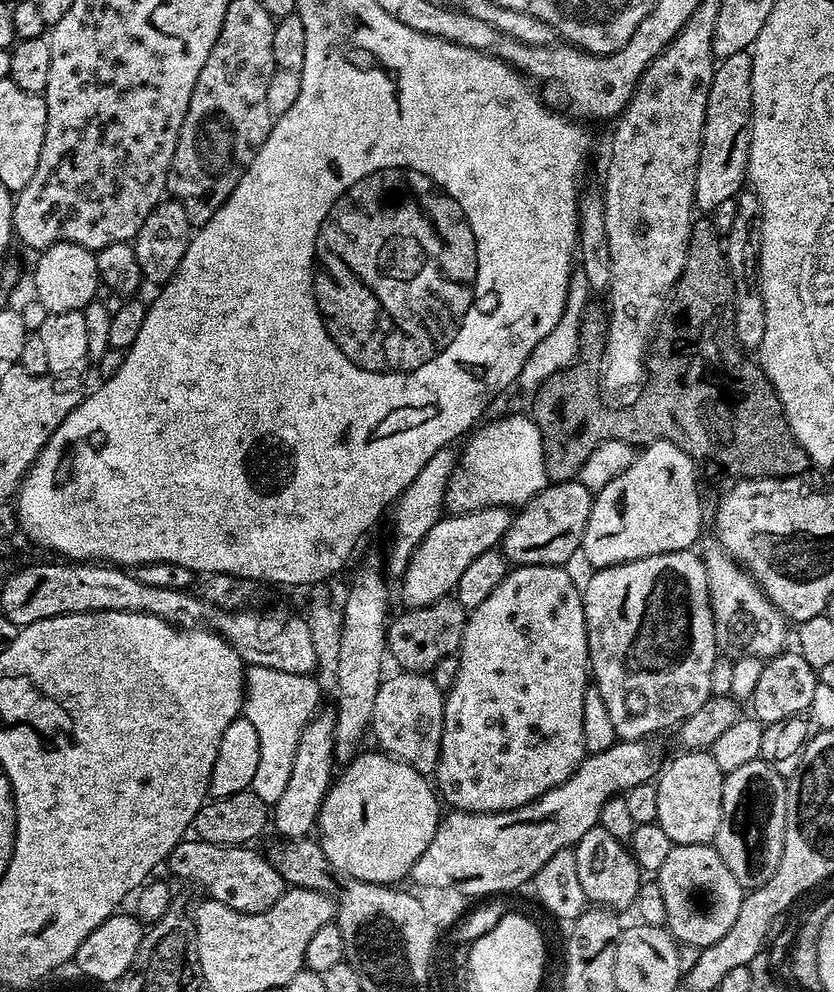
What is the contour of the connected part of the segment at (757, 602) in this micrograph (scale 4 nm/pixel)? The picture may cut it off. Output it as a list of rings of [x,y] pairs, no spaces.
[[[711,542],[702,551],[706,566],[708,593],[712,603],[714,634],[721,653],[729,657],[758,656],[771,658],[785,651],[790,640],[790,624],[786,617],[770,602],[760,585],[749,572],[733,560],[731,554],[718,542]]]

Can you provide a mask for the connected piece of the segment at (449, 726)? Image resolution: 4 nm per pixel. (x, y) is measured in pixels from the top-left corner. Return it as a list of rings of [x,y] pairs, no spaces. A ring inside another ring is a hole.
[[[521,564],[513,567],[498,586],[498,590],[494,590],[494,594],[490,594],[490,598],[486,598],[482,606],[471,609],[464,626],[464,637],[458,655],[458,678],[454,678],[454,686],[444,698],[442,746],[440,761],[436,763],[434,773],[434,784],[439,795],[445,801],[448,799],[453,809],[461,812],[505,812],[540,799],[542,794],[573,776],[576,767],[584,761],[586,755],[582,742],[582,706],[584,695],[590,686],[590,665],[588,631],[584,621],[584,597],[581,589],[576,588],[574,582],[570,582],[570,574],[566,574],[564,567],[555,564]]]

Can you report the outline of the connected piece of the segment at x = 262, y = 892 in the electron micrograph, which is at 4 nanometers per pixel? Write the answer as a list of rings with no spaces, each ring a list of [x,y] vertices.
[[[185,838],[168,855],[166,868],[184,880],[197,880],[211,899],[234,910],[265,912],[284,896],[286,885],[271,859],[267,855],[259,856],[254,849],[252,846],[211,844],[199,838]]]

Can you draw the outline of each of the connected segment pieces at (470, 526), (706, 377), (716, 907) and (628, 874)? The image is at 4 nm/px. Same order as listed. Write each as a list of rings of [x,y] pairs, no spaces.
[[[507,507],[480,508],[459,514],[445,514],[439,522],[430,526],[430,534],[414,550],[400,584],[403,607],[425,608],[445,599],[455,589],[458,578],[478,558],[478,554],[493,551],[503,541],[506,530],[512,524],[513,513]]]
[[[700,218],[693,223],[690,230],[690,242],[688,243],[688,257],[686,266],[679,280],[674,287],[674,293],[670,298],[670,310],[664,319],[658,324],[658,331],[651,341],[648,349],[648,359],[646,361],[646,379],[643,388],[640,389],[640,397],[633,404],[623,406],[613,406],[606,402],[602,395],[600,386],[600,366],[602,357],[606,352],[606,336],[603,331],[588,332],[581,331],[580,334],[580,354],[579,357],[566,370],[554,374],[548,379],[542,387],[537,388],[534,393],[534,399],[531,404],[530,416],[536,421],[538,430],[541,431],[542,446],[545,452],[545,474],[547,479],[553,484],[561,484],[567,480],[575,480],[580,475],[582,466],[593,459],[594,453],[601,446],[607,445],[610,440],[621,440],[633,446],[647,446],[656,440],[669,440],[671,444],[681,445],[681,448],[687,456],[692,457],[697,462],[703,460],[713,460],[724,472],[729,472],[732,478],[736,480],[779,480],[781,476],[803,477],[804,471],[810,468],[810,461],[806,450],[794,438],[794,434],[788,425],[788,419],[784,417],[784,407],[774,390],[774,386],[768,380],[763,368],[755,359],[747,360],[745,349],[741,348],[736,342],[734,334],[734,282],[732,281],[732,271],[728,265],[728,253],[726,251],[725,241],[722,234],[716,229],[715,223],[708,218]]]
[[[678,844],[670,850],[665,864],[659,870],[658,881],[661,886],[663,901],[666,904],[666,927],[680,944],[693,944],[695,948],[702,949],[718,942],[734,926],[734,918],[738,918],[738,910],[742,906],[746,895],[734,874],[722,862],[712,844]]]
[[[602,827],[586,830],[582,838],[574,846],[578,862],[578,878],[582,882],[585,897],[593,905],[603,906],[613,910],[621,910],[627,904],[637,903],[637,896],[642,883],[642,873],[636,864],[636,859],[626,847],[625,841],[610,838]]]

